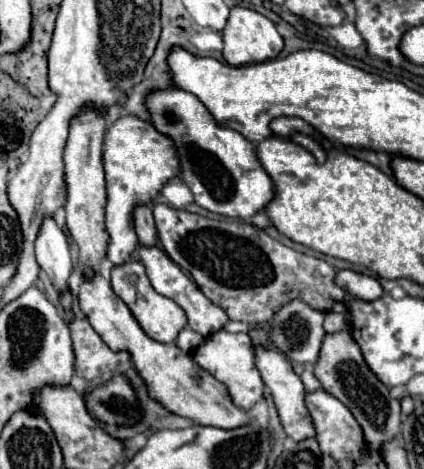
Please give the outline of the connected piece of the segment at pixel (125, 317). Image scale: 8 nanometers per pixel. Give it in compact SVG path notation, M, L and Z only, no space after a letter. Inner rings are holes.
M95 275L91 281L81 281L79 305L93 329L113 351L127 351L131 355L139 377L147 385L149 397L159 401L167 411L191 419L197 425L215 425L221 429L235 429L253 421L231 403L225 385L221 385L219 381L215 381L215 377L211 377L211 373L195 365L191 355L183 353L175 343L159 343L147 337L139 323L133 319L127 305L113 293L109 281L101 275Z

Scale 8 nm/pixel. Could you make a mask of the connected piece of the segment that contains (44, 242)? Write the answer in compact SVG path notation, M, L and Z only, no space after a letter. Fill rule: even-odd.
M45 219L35 241L37 263L47 273L53 289L63 295L69 291L69 277L73 271L73 261L69 253L69 243L65 233L57 227L55 219Z

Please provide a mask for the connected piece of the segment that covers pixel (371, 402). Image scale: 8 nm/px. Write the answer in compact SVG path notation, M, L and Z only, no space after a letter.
M347 329L327 333L319 351L319 359L313 365L313 375L321 381L323 391L331 393L347 409L351 409L353 417L363 427L363 433L367 437L369 449L375 449L383 453L383 445L397 439L401 433L401 407L399 401L389 395L389 389L371 373L367 363L363 361L363 355L359 351L359 345L351 337Z

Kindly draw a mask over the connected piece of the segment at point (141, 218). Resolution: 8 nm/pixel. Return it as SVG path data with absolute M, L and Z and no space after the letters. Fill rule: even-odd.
M139 205L139 207L135 207L133 215L135 215L135 231L137 231L137 237L139 237L139 245L155 247L157 229L155 229L155 223L153 223L151 207Z

